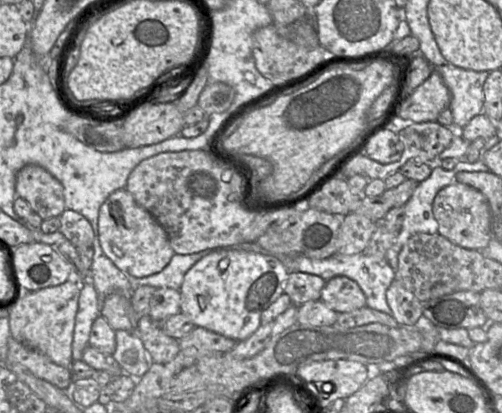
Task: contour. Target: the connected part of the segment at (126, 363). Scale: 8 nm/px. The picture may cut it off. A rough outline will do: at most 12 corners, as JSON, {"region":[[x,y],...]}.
{"region":[[116,330],[112,354],[137,380],[154,362],[135,331]]}

